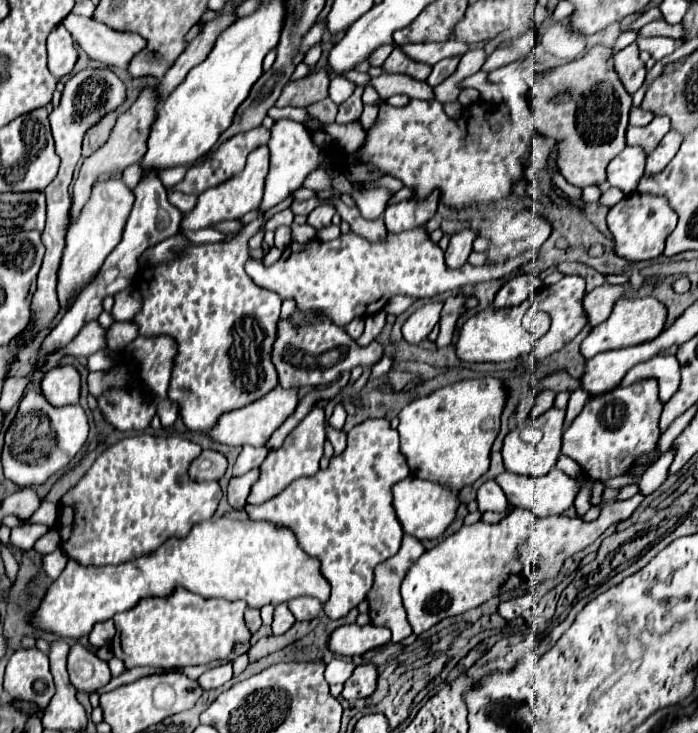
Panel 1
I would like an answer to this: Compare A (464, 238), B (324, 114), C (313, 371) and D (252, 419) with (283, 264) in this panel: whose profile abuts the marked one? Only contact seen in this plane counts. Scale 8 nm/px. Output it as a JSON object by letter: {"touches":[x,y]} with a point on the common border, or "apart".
{"A":{"touches":[451,268]},"B":"apart","C":{"touches":[323,313]},"D":"apart"}

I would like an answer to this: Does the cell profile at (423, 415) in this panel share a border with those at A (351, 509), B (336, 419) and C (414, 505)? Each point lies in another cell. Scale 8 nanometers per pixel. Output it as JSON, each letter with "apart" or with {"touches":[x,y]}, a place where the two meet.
{"A":{"touches":[402,453]},"B":"apart","C":{"touches":[435,481]}}

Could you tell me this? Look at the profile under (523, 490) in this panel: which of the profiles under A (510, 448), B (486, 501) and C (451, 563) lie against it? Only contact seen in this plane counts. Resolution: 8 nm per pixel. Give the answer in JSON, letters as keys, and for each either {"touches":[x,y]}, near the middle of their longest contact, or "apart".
{"A":{"touches":[527,474]},"B":{"touches":[503,492]},"C":{"touches":[522,508]}}

